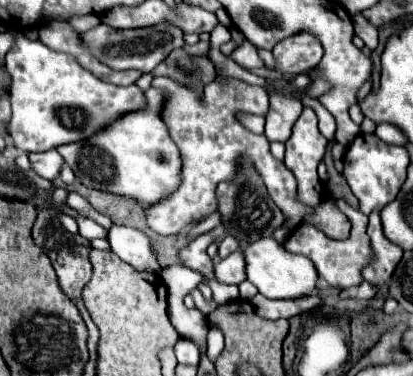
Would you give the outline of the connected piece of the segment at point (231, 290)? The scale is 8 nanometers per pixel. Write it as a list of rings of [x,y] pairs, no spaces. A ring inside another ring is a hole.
[[[215,278],[208,281],[212,290],[213,299],[220,305],[239,297],[239,289],[236,285],[227,285],[218,282]]]

